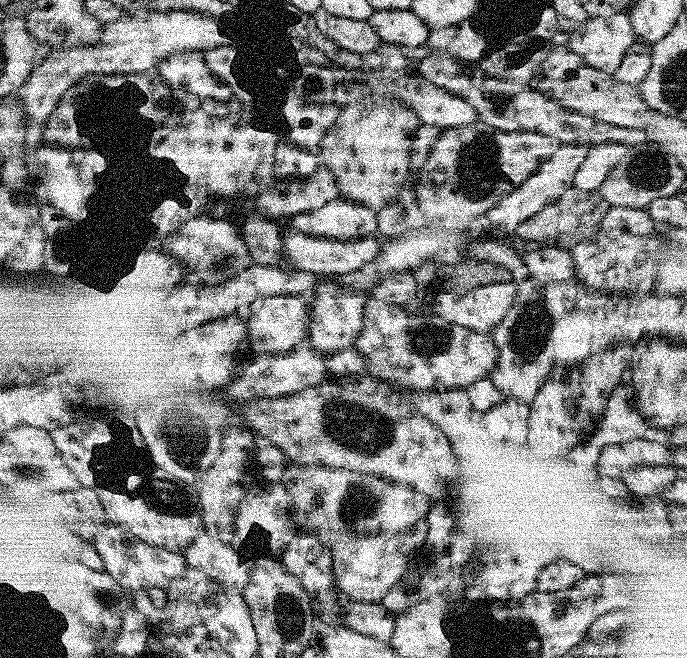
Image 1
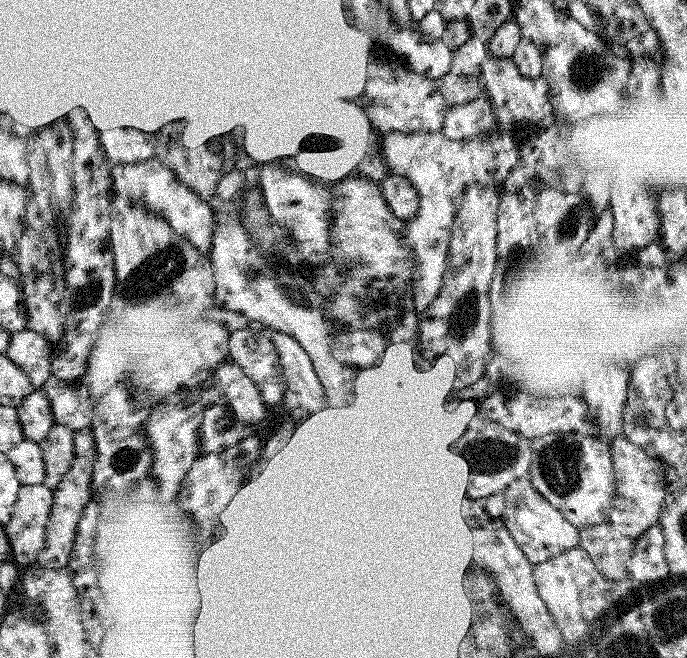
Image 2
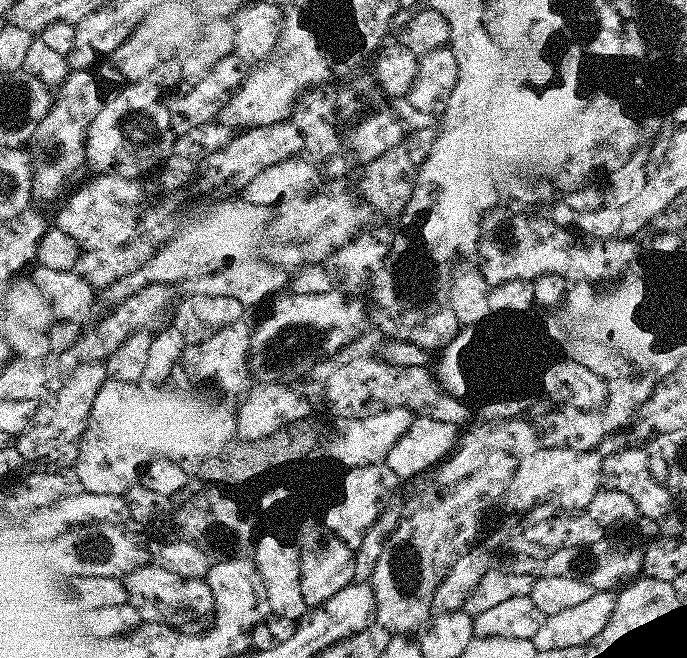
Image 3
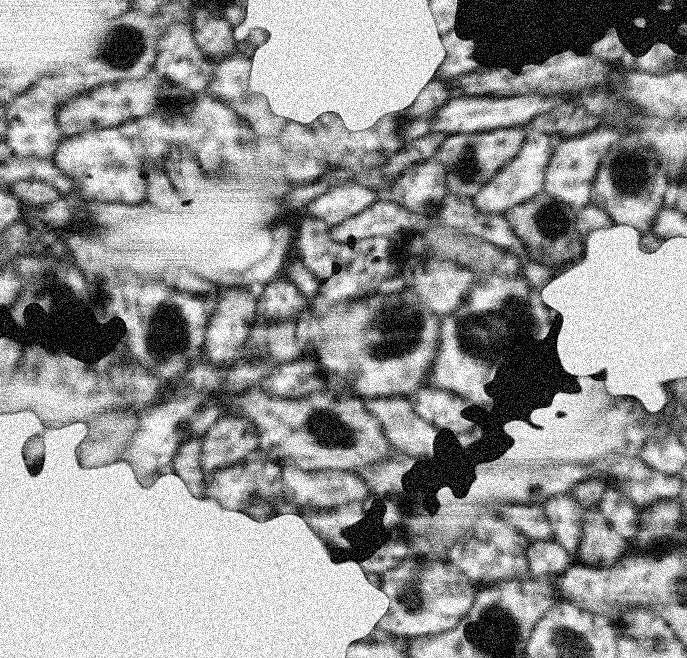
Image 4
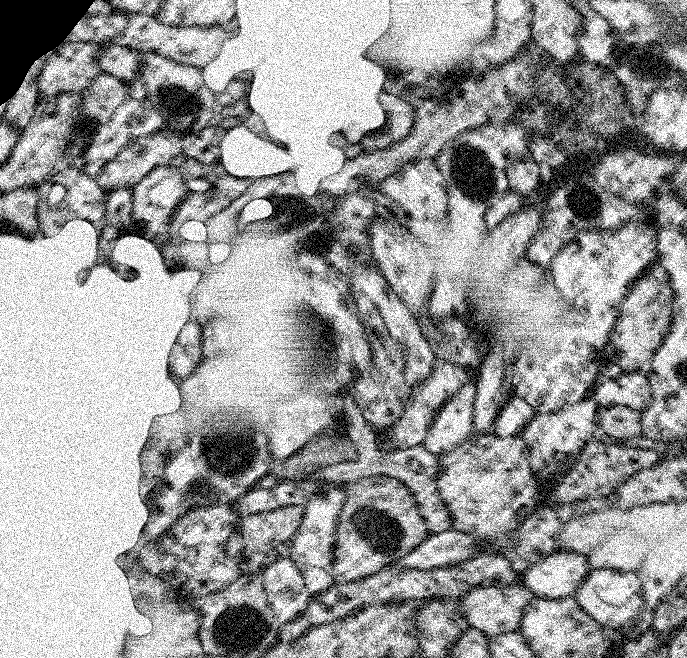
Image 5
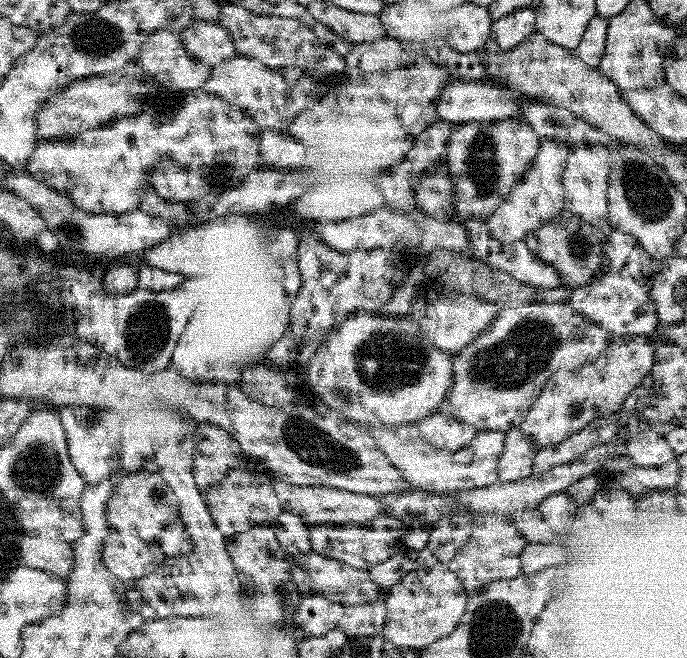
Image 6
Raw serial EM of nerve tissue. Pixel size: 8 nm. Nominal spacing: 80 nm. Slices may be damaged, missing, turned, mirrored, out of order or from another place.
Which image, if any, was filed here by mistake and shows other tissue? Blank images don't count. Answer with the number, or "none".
none

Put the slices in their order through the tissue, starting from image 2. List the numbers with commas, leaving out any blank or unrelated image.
2, 1, 5, 6, 4, 3

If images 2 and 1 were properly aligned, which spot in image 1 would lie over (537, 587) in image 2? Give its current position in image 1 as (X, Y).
(24, 432)

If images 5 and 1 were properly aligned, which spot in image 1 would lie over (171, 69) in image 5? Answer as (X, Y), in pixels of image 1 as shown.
(270, 642)

